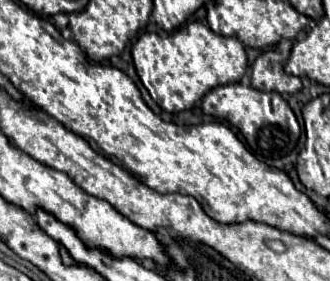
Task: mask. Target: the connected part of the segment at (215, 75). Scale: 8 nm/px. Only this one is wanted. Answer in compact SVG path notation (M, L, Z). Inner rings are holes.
M191 22L167 36L145 32L131 50L137 74L151 98L169 114L189 110L211 88L239 82L247 70L247 54L243 44L233 36L215 34L201 22Z

